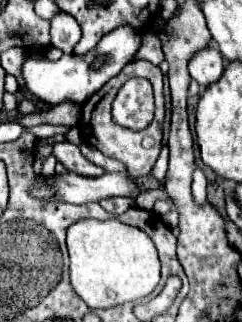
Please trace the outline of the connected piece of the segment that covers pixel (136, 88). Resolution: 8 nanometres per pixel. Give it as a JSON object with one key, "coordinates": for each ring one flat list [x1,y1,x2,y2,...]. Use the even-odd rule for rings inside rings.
{"coordinates":[[130,79,114,99,112,117,116,123,130,129,144,129,154,117,152,85,146,79]]}

